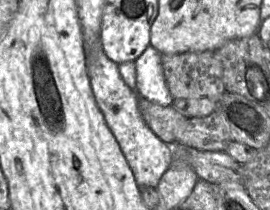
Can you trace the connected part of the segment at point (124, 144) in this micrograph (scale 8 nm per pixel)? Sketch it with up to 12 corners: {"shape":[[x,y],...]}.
{"shape":[[100,42],[85,49],[94,97],[138,186],[174,160]]}

